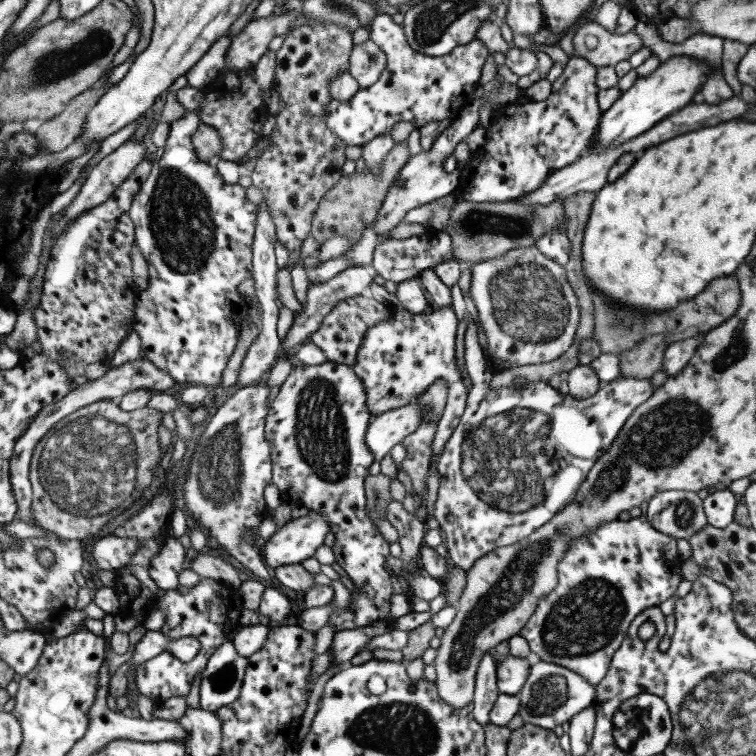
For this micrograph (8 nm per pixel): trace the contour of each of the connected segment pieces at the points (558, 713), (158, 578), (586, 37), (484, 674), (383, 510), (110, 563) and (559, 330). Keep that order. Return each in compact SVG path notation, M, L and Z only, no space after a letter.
M533 660L528 678L518 694L520 697L518 713L525 723L554 729L564 722L569 722L576 712L580 712L588 706L593 707L596 696L596 685L592 685L578 673L558 664Z
M175 537L165 540L158 556L150 560L148 572L150 579L162 591L176 589L179 585L178 576L182 570L182 563L188 551Z
M595 21L582 25L572 43L573 56L586 58L598 70L606 65L616 65L622 60L628 60L644 46L644 41L636 30L618 35Z
M492 652L484 654L475 678L473 716L484 727L490 724L490 710L501 693L497 687L497 663Z
M386 474L368 475L365 480L366 516L378 524L380 518L386 520L388 514L388 502L392 502L390 495L390 482L392 480Z
M111 534L94 542L92 556L101 569L116 571L128 564L138 547L140 542L136 538L118 538Z
M534 244L528 247L514 248L508 251L505 255L497 256L492 259L482 261L481 263L470 265L470 268L472 275L469 295L472 295L471 298L474 299L476 310L478 311L478 318L480 319L479 324L486 335L486 346L488 346L488 350L490 351L488 357L491 356L492 358L509 362L512 367L520 367L552 362L553 360L560 358L560 356L562 356L562 354L570 348L576 335L576 328L580 323L580 310L576 293L571 287L571 284L568 282L565 266L560 265L560 263L556 263L556 261L554 261L554 259L550 259L550 257L546 257L546 255L540 252L540 249L538 249L538 247Z

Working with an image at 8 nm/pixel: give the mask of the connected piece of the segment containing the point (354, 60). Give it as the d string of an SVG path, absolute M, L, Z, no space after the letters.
M369 38L362 44L353 44L347 72L358 81L359 88L368 88L380 78L386 62L386 53Z

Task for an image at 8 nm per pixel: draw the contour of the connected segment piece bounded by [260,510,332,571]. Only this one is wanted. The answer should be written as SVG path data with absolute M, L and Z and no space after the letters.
M310 510L310 513L306 514L306 516L298 519L290 519L288 523L284 524L270 536L270 540L262 542L260 553L264 557L264 563L266 563L269 571L282 565L302 563L316 554L316 550L324 544L326 534L331 530L332 527L330 527L328 519L320 511Z

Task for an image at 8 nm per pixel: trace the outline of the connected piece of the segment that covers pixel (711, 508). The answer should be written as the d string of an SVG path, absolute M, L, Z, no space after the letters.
M718 488L703 500L708 524L716 528L726 528L734 520L735 510L739 504L738 495L728 488Z

